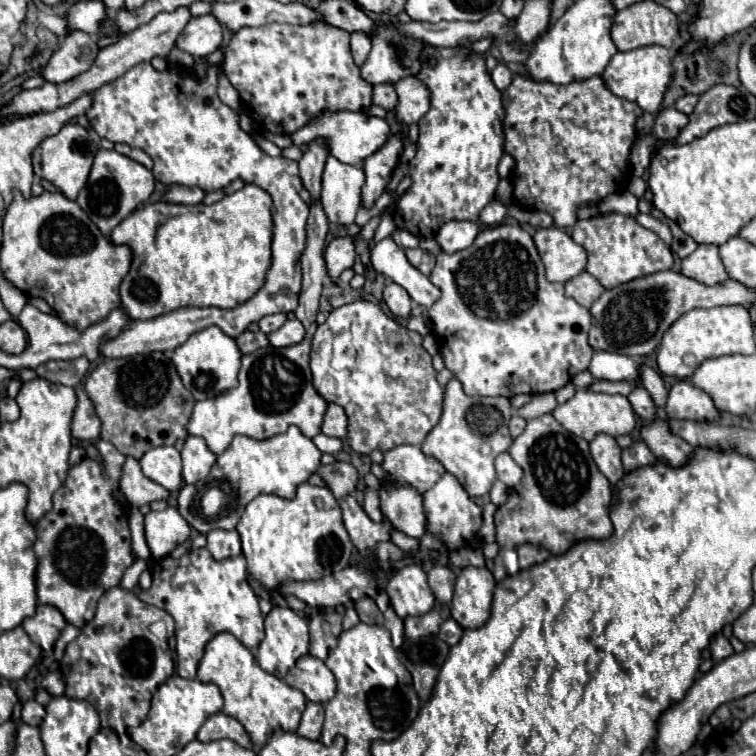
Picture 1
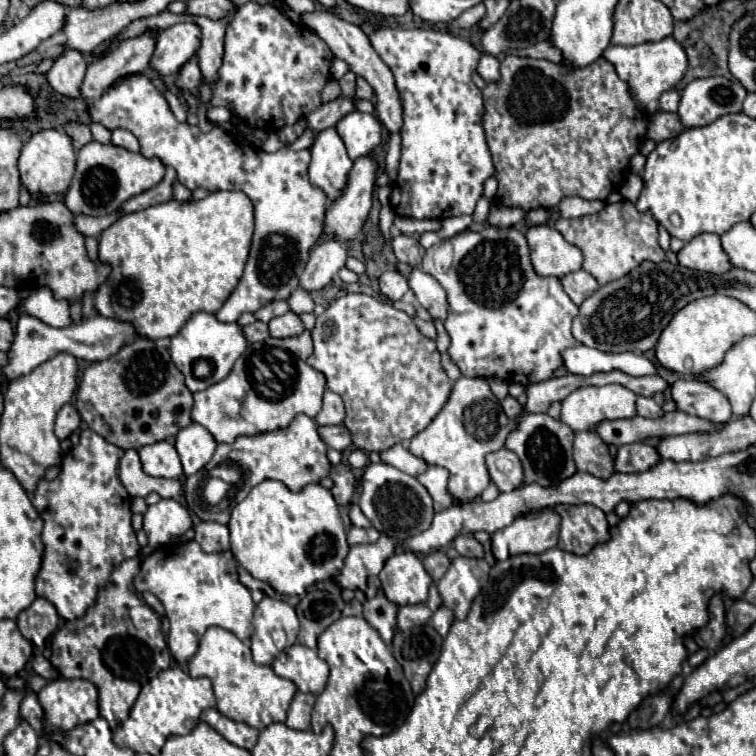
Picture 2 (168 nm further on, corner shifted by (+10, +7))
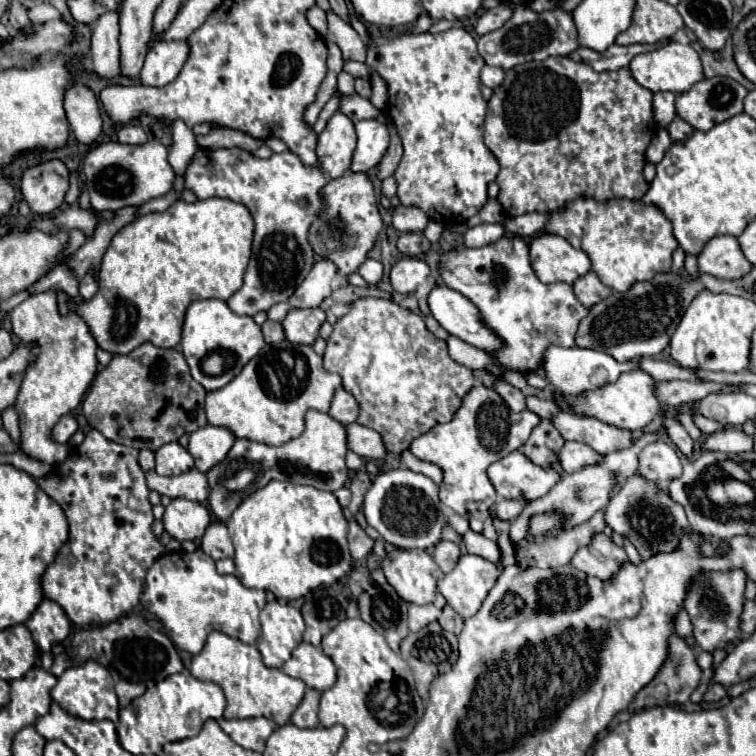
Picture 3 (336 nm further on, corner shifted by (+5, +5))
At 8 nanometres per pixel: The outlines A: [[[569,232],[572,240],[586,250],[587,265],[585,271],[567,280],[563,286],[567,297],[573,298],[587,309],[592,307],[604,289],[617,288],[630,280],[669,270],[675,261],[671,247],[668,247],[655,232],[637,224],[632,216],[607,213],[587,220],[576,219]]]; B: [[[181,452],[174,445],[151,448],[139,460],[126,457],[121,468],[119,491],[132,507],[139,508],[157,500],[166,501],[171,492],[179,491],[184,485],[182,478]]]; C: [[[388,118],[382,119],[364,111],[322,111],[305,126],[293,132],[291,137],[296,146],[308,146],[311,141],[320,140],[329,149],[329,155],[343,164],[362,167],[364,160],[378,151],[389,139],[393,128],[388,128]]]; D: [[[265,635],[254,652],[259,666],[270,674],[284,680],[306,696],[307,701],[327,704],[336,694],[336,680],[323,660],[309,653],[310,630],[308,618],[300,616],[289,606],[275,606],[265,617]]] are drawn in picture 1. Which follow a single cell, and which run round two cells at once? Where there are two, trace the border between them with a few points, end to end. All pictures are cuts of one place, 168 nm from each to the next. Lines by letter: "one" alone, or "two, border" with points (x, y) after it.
A: two, border (585, 271), (595, 279), (604, 288)
B: two, border (139, 460), (138, 463), (141, 470), (153, 481), (159, 483), (170, 492)
C: one
D: two, border (308, 653), (302, 655), (295, 662), (285, 674), (284, 679)

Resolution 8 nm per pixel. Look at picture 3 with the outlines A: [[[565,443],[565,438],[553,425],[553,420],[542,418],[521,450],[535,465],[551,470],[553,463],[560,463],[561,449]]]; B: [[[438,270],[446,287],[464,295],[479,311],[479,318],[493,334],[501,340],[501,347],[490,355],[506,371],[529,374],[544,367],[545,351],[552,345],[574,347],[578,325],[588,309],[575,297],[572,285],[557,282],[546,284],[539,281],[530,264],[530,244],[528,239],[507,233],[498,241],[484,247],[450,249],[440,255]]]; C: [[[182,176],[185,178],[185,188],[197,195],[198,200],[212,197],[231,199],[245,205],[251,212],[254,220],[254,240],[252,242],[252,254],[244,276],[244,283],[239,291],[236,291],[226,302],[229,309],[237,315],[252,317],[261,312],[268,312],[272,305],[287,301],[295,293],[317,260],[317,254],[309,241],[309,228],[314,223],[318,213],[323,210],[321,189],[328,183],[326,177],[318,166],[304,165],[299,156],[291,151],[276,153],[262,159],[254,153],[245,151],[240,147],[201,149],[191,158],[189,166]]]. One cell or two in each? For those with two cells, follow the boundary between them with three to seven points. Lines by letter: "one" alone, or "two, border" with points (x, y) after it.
A: one
B: one
C: one

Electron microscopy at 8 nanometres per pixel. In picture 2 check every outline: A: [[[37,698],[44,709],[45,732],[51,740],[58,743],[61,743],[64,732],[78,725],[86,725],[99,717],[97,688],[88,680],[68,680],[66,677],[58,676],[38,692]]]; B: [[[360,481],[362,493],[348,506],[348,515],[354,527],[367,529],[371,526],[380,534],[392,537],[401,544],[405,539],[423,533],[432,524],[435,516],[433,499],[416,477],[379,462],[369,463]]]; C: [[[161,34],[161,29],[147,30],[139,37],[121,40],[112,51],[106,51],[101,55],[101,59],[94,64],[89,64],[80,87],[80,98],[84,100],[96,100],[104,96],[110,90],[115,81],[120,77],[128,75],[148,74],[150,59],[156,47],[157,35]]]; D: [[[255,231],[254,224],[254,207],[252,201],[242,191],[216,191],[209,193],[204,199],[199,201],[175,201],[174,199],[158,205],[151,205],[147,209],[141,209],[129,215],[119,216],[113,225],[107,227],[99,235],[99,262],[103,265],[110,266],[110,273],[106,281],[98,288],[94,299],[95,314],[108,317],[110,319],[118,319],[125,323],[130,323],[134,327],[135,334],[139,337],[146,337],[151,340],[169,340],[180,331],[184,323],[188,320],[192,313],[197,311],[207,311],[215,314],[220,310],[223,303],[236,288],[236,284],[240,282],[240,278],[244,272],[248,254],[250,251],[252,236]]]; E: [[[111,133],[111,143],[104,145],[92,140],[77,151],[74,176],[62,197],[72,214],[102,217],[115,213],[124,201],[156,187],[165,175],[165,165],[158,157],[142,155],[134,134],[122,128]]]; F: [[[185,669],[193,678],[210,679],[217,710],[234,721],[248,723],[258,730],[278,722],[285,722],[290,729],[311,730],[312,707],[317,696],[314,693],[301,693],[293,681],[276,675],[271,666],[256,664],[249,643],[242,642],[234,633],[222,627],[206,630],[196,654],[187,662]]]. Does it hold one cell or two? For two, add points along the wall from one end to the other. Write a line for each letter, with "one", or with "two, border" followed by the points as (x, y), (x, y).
A: one
B: two, border (355, 500), (362, 513), (371, 526)
C: one
D: one
E: two, border (111, 141), (113, 144), (123, 148), (140, 152)
F: two, border (298, 689), (289, 702), (285, 722)

